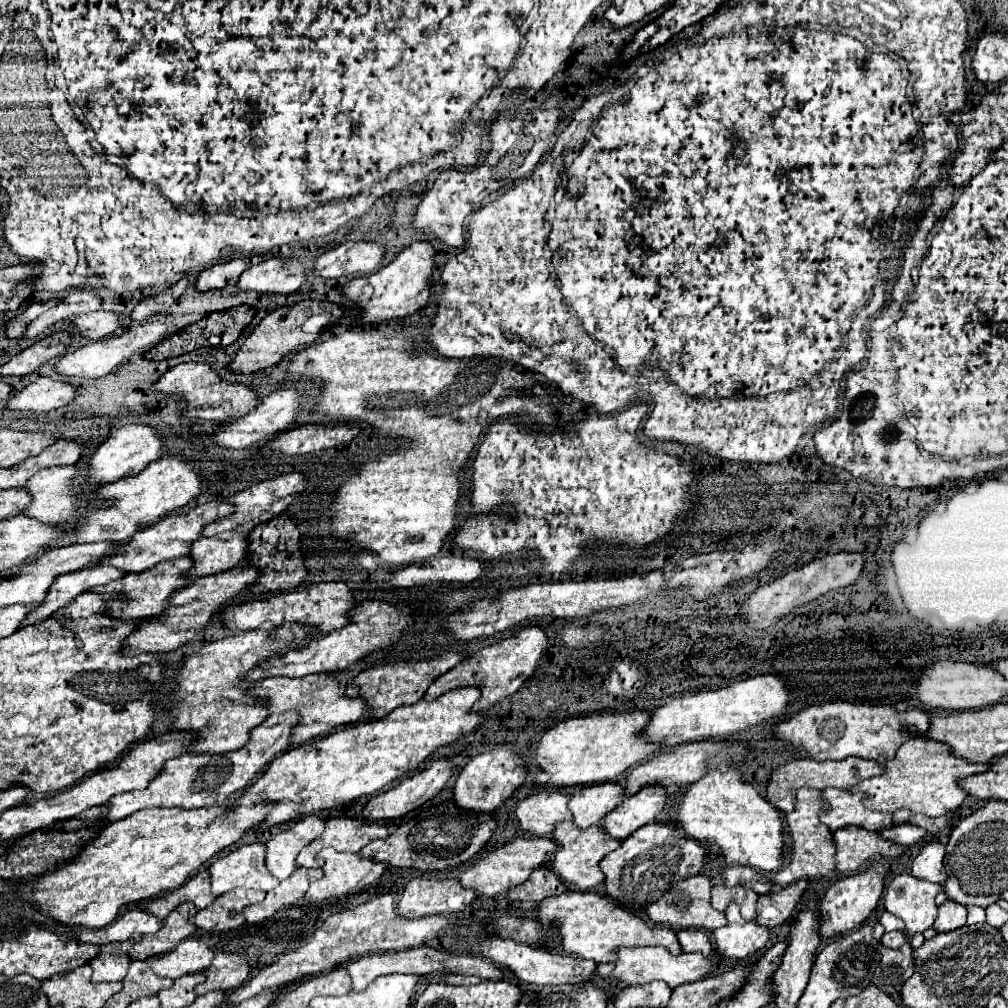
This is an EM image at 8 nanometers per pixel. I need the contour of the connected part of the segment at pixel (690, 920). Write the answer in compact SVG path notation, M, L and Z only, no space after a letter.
M691 876L689 880L683 880L679 884L675 884L673 888L669 888L657 902L649 904L645 908L647 918L653 924L665 924L669 928L701 928L701 930L715 930L719 926L723 926L725 914L717 912L711 908L709 904L709 892L711 892L711 880L705 876Z

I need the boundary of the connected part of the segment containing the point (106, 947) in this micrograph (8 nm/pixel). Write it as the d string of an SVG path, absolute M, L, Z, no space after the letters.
M137 938L115 942L115 944L103 944L99 948L99 954L91 958L89 966L93 968L93 982L121 982L129 970L129 952L133 948Z

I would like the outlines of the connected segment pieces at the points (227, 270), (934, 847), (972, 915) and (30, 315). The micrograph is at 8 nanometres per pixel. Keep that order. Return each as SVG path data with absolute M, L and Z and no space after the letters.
M237 258L237 260L215 264L199 274L197 290L213 290L213 288L225 288L229 284L237 284L239 276L247 268L249 268L249 258Z
M931 840L931 842L923 844L919 856L911 864L913 876L941 884L943 880L947 880L947 874L943 868L943 856L945 856L945 844L943 842Z
M967 906L967 925L983 924L985 922L985 910L978 906Z
M51 300L51 302L35 302L31 304L27 310L23 310L21 314L13 316L9 322L7 322L7 336L9 338L21 338L29 326L29 322L33 322L37 316L41 316L47 308L51 308L57 300Z

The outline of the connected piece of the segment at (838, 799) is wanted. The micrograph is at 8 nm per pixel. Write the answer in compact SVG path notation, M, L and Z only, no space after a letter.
M839 788L821 790L827 808L821 812L819 820L831 830L845 826L859 826L865 830L879 830L893 824L889 812L875 812L863 806L862 792L845 792Z

